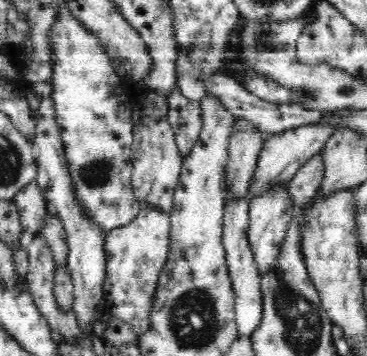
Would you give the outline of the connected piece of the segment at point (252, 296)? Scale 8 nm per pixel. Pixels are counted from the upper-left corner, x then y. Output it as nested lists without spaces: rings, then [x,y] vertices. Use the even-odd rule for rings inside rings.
[[[223,169],[222,187],[225,191],[225,209],[223,211],[222,242],[226,249],[226,262],[229,274],[233,279],[235,289],[234,311],[240,337],[250,337],[261,321],[264,313],[264,296],[260,281],[262,276],[256,269],[252,249],[248,242],[248,231],[250,228],[250,201],[247,197],[238,197],[230,191],[231,184],[226,179],[226,169]]]

